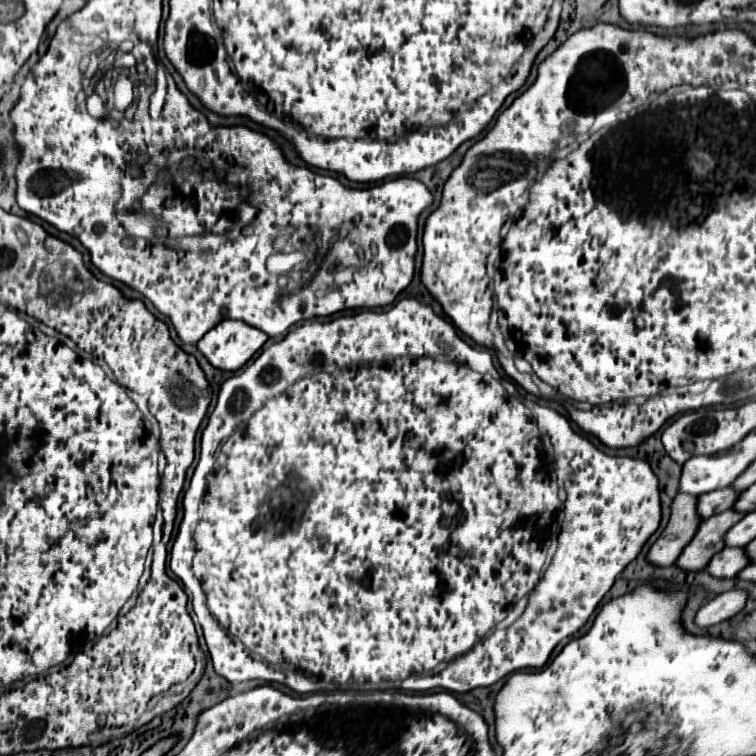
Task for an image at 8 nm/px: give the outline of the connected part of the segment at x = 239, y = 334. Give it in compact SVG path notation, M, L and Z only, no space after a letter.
M226 320L198 342L200 352L214 368L238 370L242 368L268 340L268 336L238 320Z

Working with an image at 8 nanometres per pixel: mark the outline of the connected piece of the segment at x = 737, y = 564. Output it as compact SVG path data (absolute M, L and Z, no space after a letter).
M726 546L722 552L718 552L706 572L710 572L716 578L734 578L738 574L738 570L744 570L750 564L750 558L746 558L746 550L744 548L730 548Z

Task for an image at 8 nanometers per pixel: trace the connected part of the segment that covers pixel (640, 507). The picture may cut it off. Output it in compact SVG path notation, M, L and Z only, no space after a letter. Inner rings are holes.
M404 298L390 310L380 314L358 312L340 316L332 322L308 320L302 326L290 330L280 342L264 348L262 354L256 360L248 362L240 374L228 378L222 384L216 408L202 432L200 462L190 481L190 488L184 492L184 518L170 552L170 570L192 594L192 608L204 630L214 670L220 676L224 676L228 682L278 682L298 694L322 690L332 692L338 688L362 691L401 690L409 693L412 690L426 692L438 688L446 692L468 692L480 686L490 686L506 674L522 668L542 668L556 644L586 624L586 620L600 604L602 596L612 588L616 576L642 552L648 538L660 526L662 510L658 478L650 470L648 462L608 456L600 452L584 436L574 432L570 422L556 410L540 406L538 402L526 398L520 400L516 394L510 394L506 388L502 388L502 382L496 379L498 372L489 350L468 346L462 338L458 338L456 330L448 322L432 312L430 306L420 304L416 298ZM362 362L382 362L382 366L362 366ZM556 476L558 480L562 480L566 490L561 504L556 496ZM544 508L558 508L555 516L564 520L561 524L556 524L553 520L551 524L547 555L544 552L546 528L542 528L540 524ZM549 556L551 560L548 570L530 594L530 600L538 604L530 606L540 606L540 600L544 600L544 606L550 612L560 610L560 624L554 624L554 630L552 624L512 624L505 629L497 629L497 625L492 632L494 624L498 622L486 622L486 618L482 618L482 614L474 610L474 590L478 590L482 574L510 574L510 594L506 594L506 598L514 602L518 594L530 592L530 586L538 580L540 568Z

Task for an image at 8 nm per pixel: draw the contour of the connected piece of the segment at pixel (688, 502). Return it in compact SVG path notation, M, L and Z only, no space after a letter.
M678 494L674 498L670 522L648 552L650 564L672 566L678 560L678 554L682 554L684 546L688 546L702 522L702 518L698 518L696 504L698 496L692 494Z

